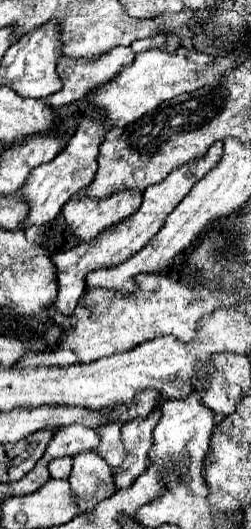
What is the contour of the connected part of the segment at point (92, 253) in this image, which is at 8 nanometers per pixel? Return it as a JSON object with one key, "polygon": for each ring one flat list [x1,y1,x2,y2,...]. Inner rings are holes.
{"polygon":[[216,142,216,144,212,144,212,148,206,152,204,158,200,158,192,164,184,164,182,168,176,168,176,172,166,176,160,184,148,186,142,196,142,206,134,216,130,216,128,220,120,222,118,226,106,230,100,238,92,240,90,244,78,244,70,250,62,250,62,252,54,254,52,260,58,270,58,298,52,308,56,308,58,312,62,312,66,316,72,314,78,300,82,298,82,294,86,290,86,274,92,270,98,270,98,268,116,266,116,264,124,262,128,256,136,254,142,246,146,246,152,240,152,236,162,228,164,218,178,206,178,202,192,190,192,186,200,178,204,178,212,168,218,166,220,158,222,158,222,142]]}

